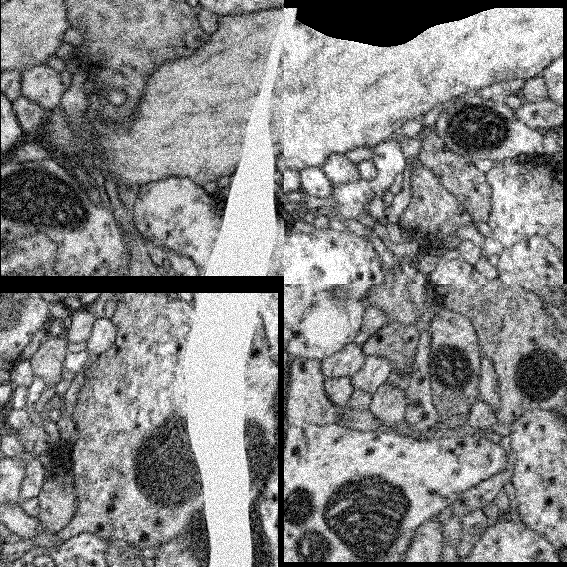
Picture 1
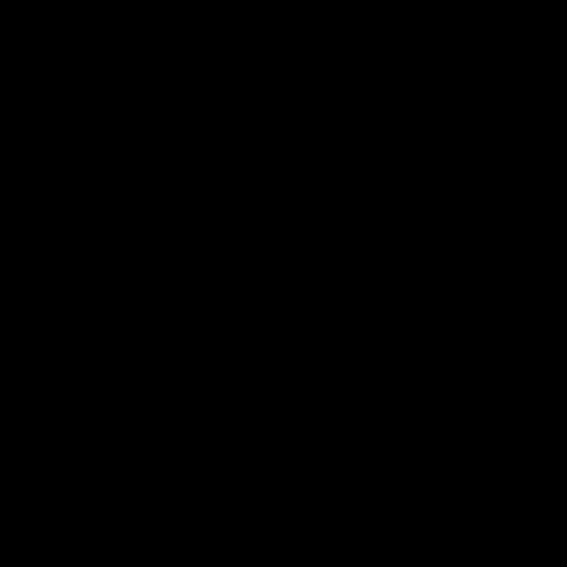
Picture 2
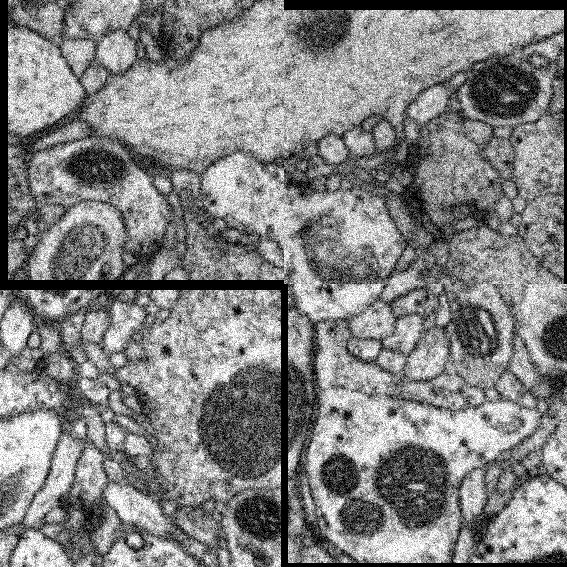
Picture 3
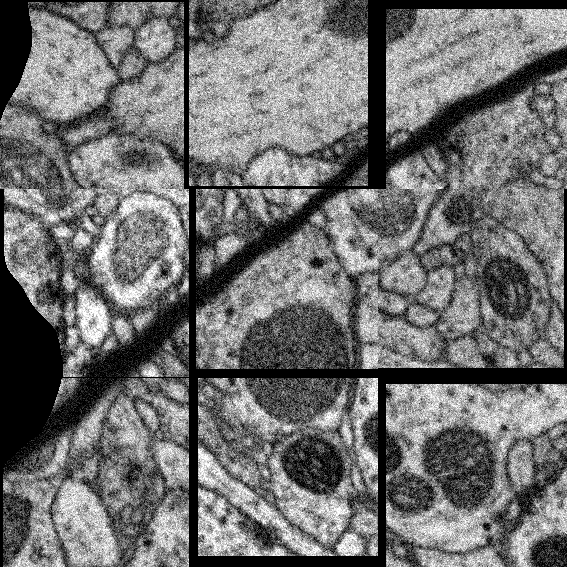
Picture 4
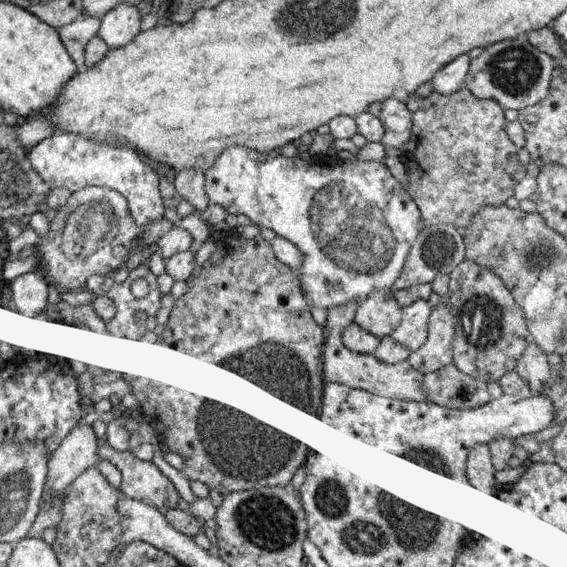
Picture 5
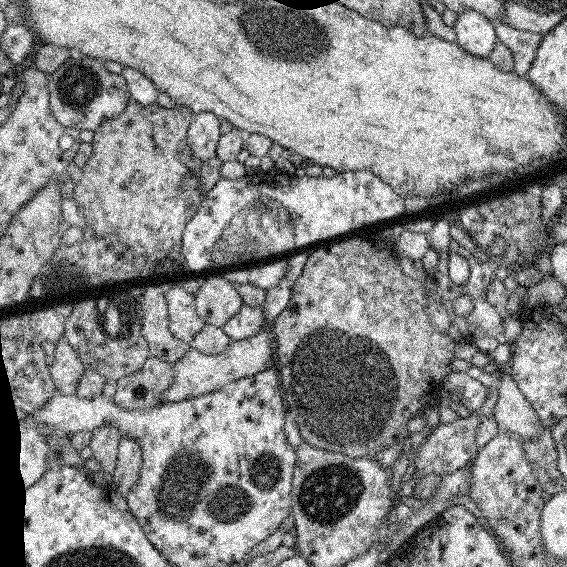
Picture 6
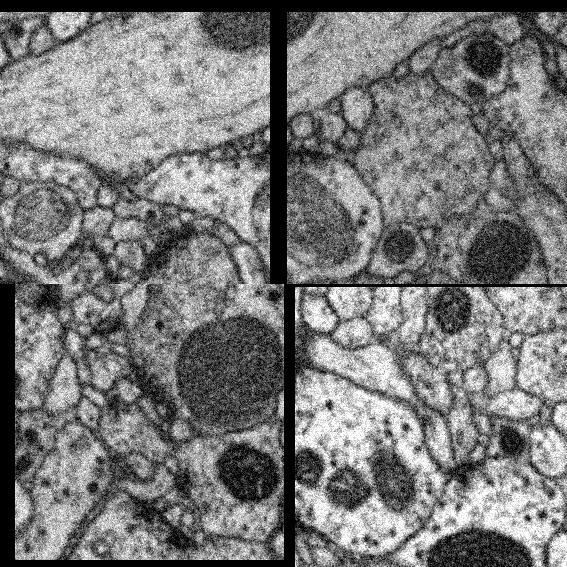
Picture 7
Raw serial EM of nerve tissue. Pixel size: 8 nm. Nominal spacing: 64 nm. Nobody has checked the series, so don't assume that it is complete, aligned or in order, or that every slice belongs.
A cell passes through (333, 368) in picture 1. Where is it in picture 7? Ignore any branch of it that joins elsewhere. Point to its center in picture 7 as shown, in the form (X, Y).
(350, 296)

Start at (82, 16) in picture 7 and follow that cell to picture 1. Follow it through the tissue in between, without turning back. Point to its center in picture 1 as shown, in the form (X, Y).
(42, 85)

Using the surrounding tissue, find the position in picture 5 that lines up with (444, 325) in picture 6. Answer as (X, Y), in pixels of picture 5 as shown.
(159, 336)

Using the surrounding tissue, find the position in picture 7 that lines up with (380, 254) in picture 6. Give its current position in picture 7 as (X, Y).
(160, 263)

